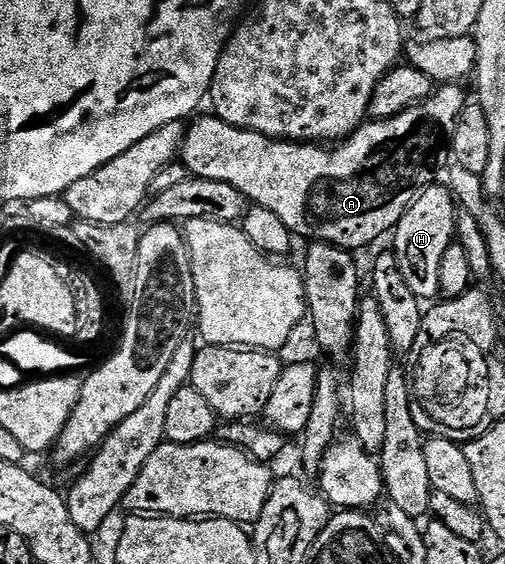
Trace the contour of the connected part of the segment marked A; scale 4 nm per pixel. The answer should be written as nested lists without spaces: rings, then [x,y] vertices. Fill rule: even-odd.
[[[442,84],[422,104],[403,110],[390,120],[373,120],[362,124],[348,138],[330,147],[333,148],[330,152],[325,146],[273,140],[249,128],[236,128],[223,122],[216,114],[198,115],[188,125],[190,128],[184,129],[179,160],[189,171],[190,177],[227,182],[242,192],[250,205],[271,210],[271,214],[276,214],[294,237],[306,236],[309,242],[358,250],[375,243],[380,236],[388,237],[413,201],[436,181],[433,179],[441,163],[443,168],[447,160],[455,122],[467,103],[463,89],[461,84]]]

